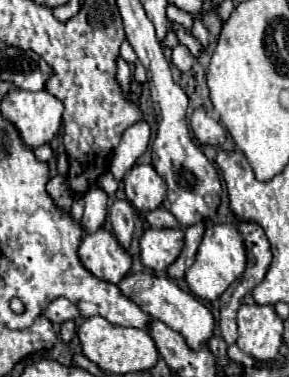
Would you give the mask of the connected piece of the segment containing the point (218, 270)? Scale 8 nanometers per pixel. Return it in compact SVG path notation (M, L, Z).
M207 225L203 241L197 251L195 263L189 267L185 281L191 291L205 301L215 301L241 273L245 271L245 245L237 231L237 225Z

